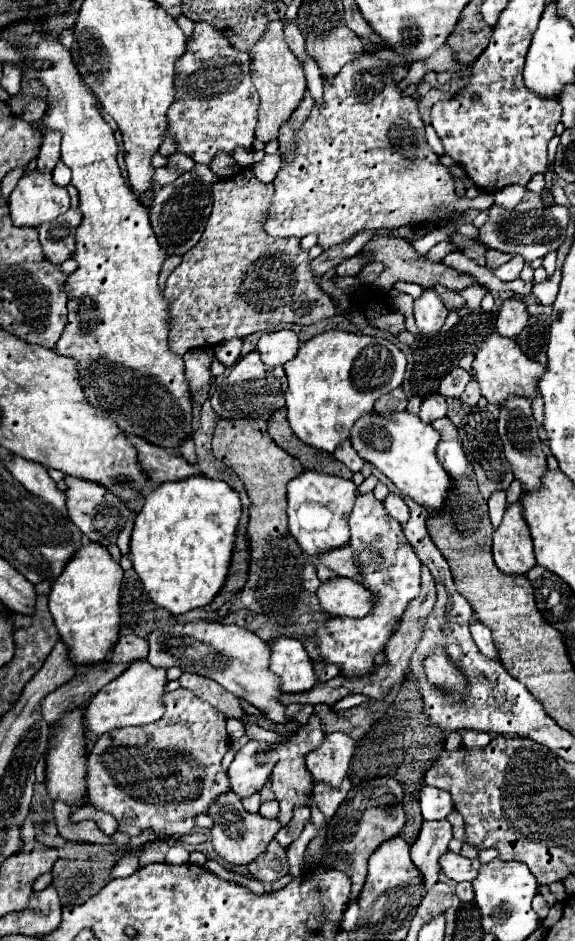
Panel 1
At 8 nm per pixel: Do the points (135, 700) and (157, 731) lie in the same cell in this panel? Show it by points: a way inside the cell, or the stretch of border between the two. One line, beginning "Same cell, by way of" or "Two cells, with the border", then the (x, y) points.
Two cells, with the border (96, 739), (102, 736), (102, 734), (117, 730), (118, 728), (141, 726), (142, 724), (161, 720), (165, 714), (163, 697), (167, 693)

